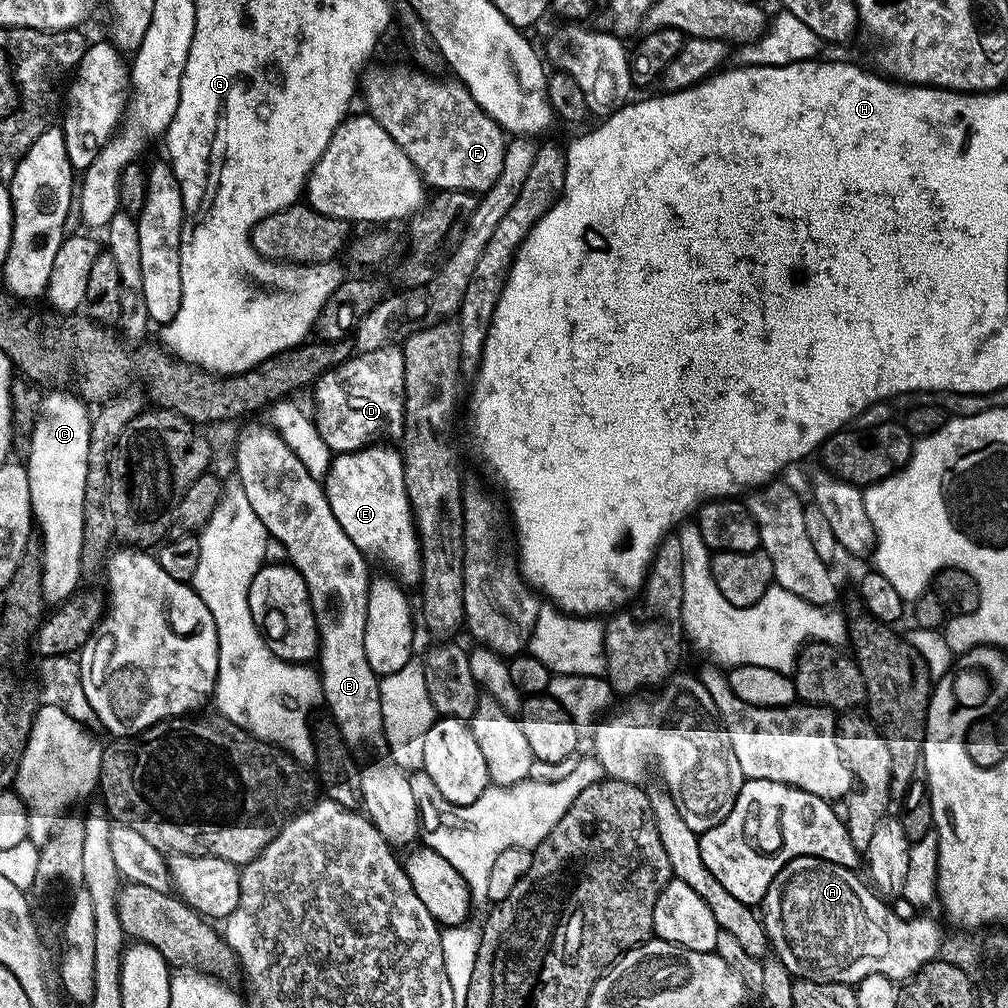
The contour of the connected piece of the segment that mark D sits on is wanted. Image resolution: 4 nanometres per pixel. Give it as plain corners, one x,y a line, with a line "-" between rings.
388,344
385,348
353,354
346,362
334,366
334,370
326,370
315,382
314,419
318,434
322,434
334,454
356,452
381,438
399,441
404,435
405,386
403,347

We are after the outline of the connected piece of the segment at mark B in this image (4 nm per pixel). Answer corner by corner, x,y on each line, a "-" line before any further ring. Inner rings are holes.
248,428
237,438
236,472
240,475
237,477
242,490
246,490
246,498
250,498
250,506
254,506
254,514
258,514
258,518
266,526
269,537
284,544
287,563
296,568
306,582
316,629
320,635
320,690
323,703
328,703
328,708
332,711
331,719
350,746
379,741
384,734
380,701
381,677
370,670
370,662
366,662
366,614
370,575
368,576
368,564
364,561
367,560
365,553
360,552
358,546
354,546
354,542
346,538
346,530
338,526
338,518
334,518
334,510
330,510
323,483
312,476
306,466
302,466
298,454
294,454
294,450
286,446
275,428

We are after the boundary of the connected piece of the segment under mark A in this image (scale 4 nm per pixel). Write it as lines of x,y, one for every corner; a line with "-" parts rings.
799,856
786,862
770,882
762,901
764,932
796,980
855,986
870,974
886,976
889,953
896,950
889,931
893,913
856,874
817,856

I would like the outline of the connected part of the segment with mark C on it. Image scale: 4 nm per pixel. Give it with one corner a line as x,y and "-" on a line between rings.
72,392
43,393
30,424
32,437
28,440
26,459
32,514
40,537
42,594
52,606
59,606
76,595
81,587
80,572
85,571
82,546
92,416
89,405

